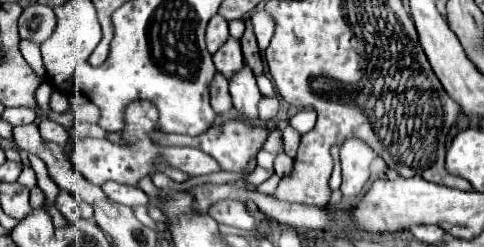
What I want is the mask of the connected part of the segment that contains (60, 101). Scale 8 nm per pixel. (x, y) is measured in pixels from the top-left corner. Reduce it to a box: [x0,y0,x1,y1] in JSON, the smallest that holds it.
[49,91,71,113]

